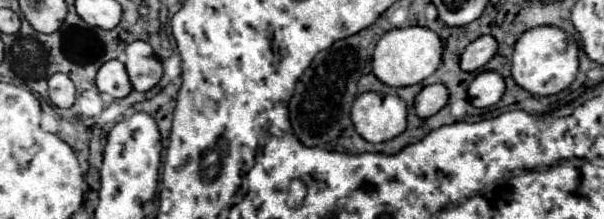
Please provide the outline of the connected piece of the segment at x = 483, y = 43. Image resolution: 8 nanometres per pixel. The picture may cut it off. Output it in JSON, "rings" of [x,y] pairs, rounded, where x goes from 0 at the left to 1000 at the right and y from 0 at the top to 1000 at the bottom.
{"rings":[[[796,164],[786,192],[780,192],[760,274],[760,301],[767,329],[786,329],[793,320],[800,292],[806,292],[823,237],[823,192],[813,164]]]}

